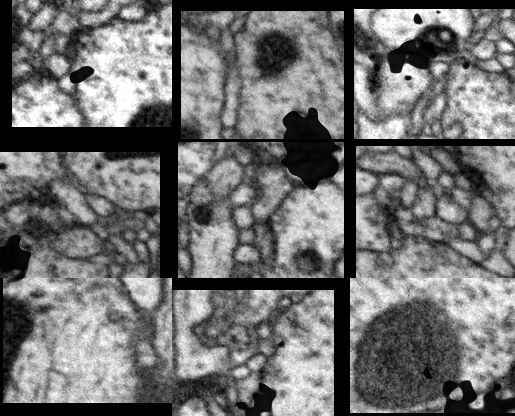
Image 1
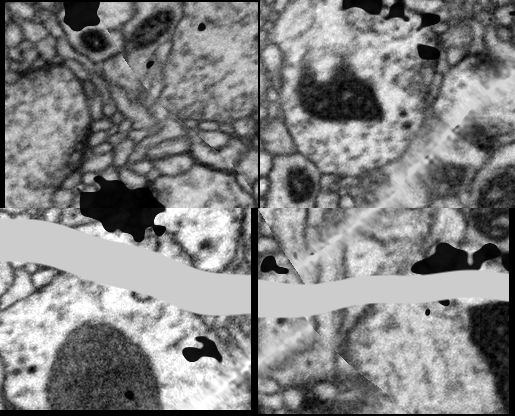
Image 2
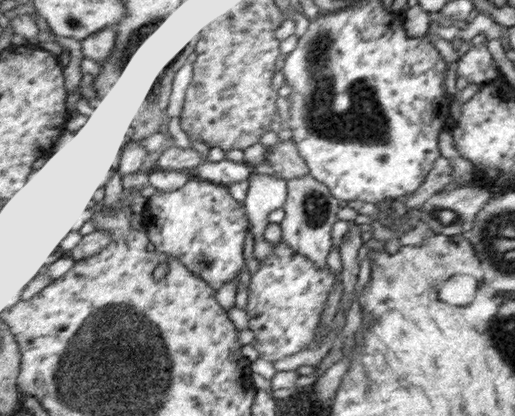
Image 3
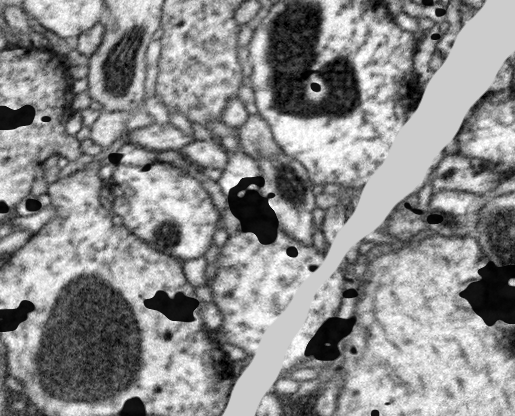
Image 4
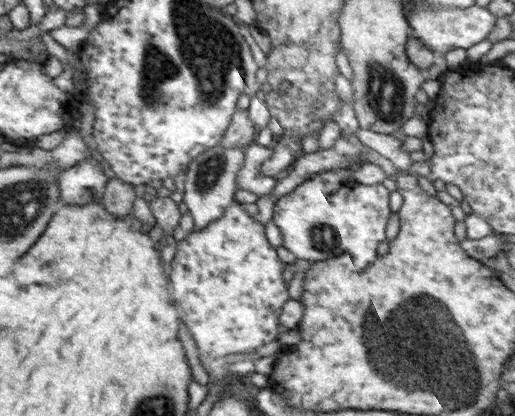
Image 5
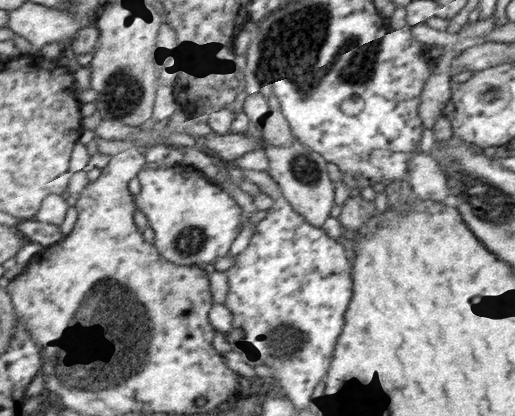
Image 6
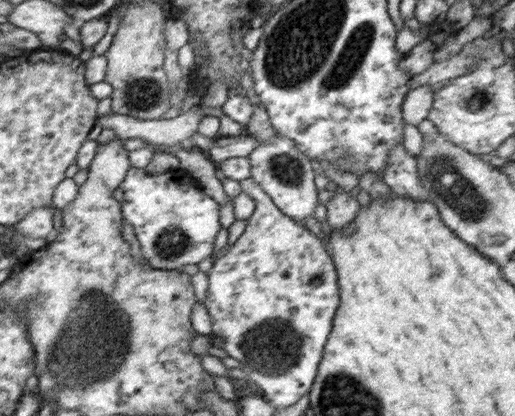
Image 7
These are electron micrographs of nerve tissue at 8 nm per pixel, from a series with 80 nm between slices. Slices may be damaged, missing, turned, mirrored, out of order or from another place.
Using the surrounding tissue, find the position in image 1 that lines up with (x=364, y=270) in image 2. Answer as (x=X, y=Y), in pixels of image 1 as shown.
(x=141, y=288)

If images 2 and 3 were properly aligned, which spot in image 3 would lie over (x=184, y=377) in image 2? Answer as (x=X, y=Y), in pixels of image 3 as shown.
(x=201, y=353)

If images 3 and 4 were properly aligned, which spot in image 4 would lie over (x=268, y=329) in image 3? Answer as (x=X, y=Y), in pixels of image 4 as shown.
(x=250, y=315)

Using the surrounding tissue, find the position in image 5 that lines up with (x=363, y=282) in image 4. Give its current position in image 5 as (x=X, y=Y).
(x=152, y=266)

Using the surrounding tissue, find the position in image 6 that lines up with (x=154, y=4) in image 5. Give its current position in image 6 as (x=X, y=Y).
(x=342, y=20)

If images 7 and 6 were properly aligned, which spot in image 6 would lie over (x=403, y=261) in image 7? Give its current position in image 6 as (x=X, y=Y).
(x=415, y=256)

